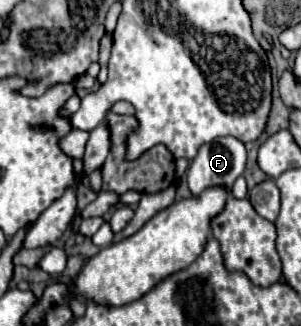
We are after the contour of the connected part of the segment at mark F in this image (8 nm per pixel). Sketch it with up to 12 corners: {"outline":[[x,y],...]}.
{"outline":[[235,137],[203,145],[187,171],[193,197],[231,189],[247,163]]}

